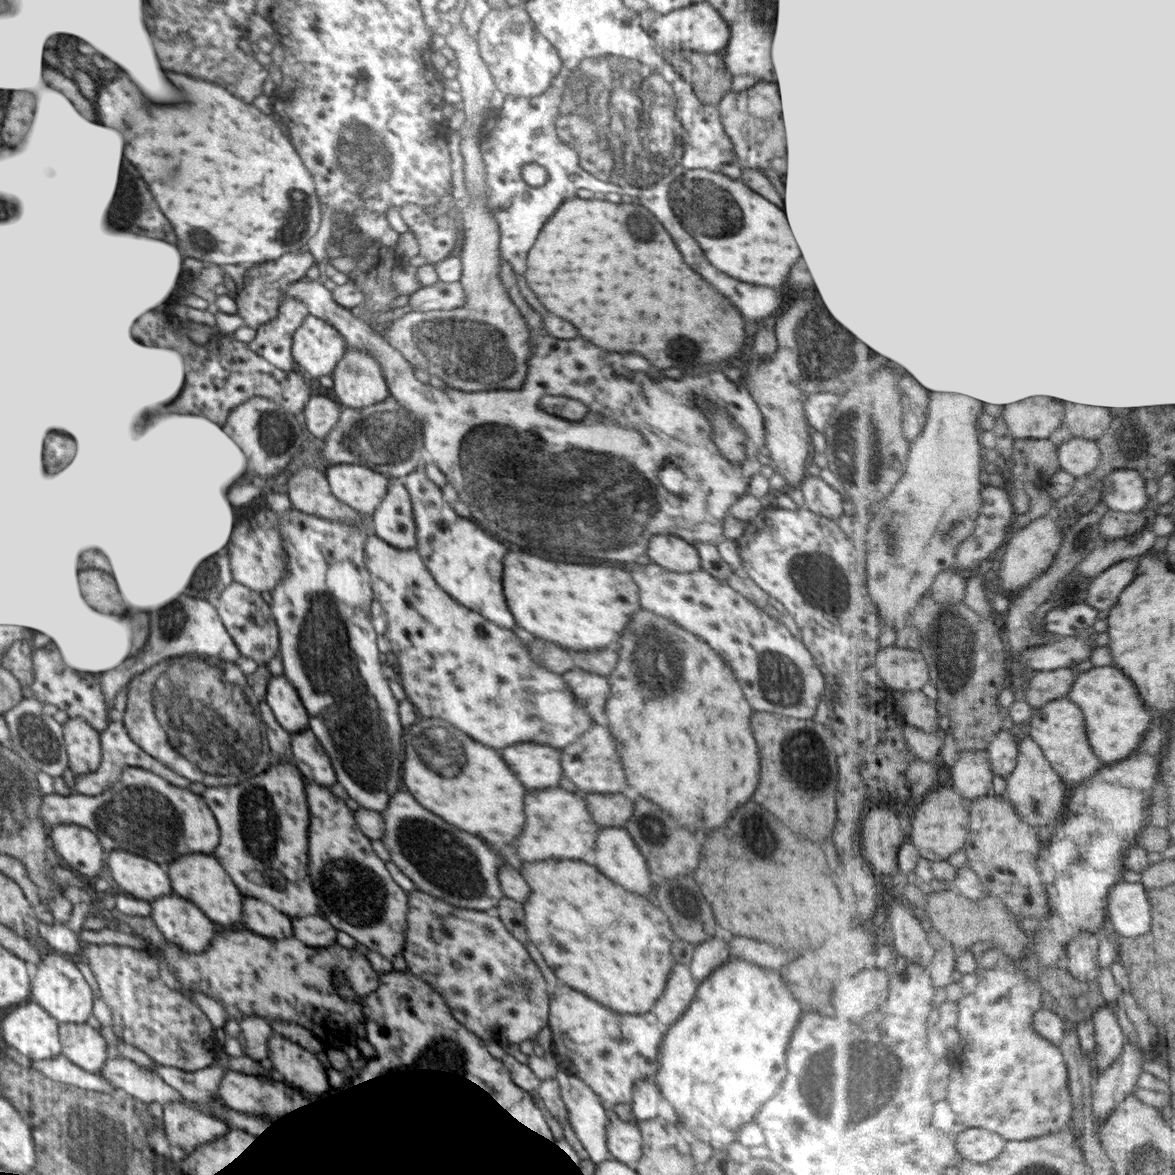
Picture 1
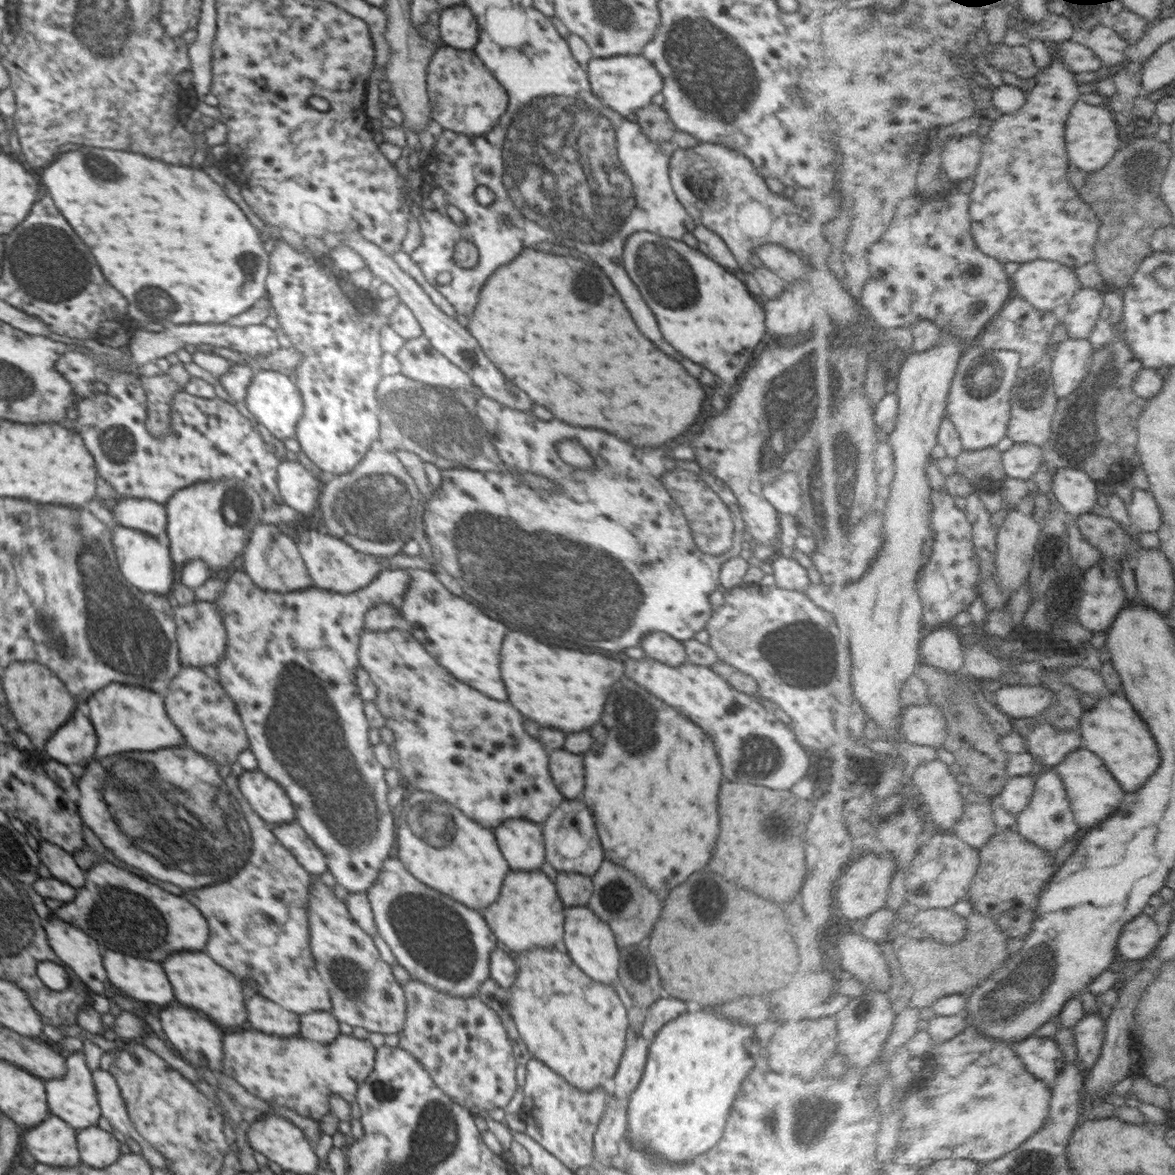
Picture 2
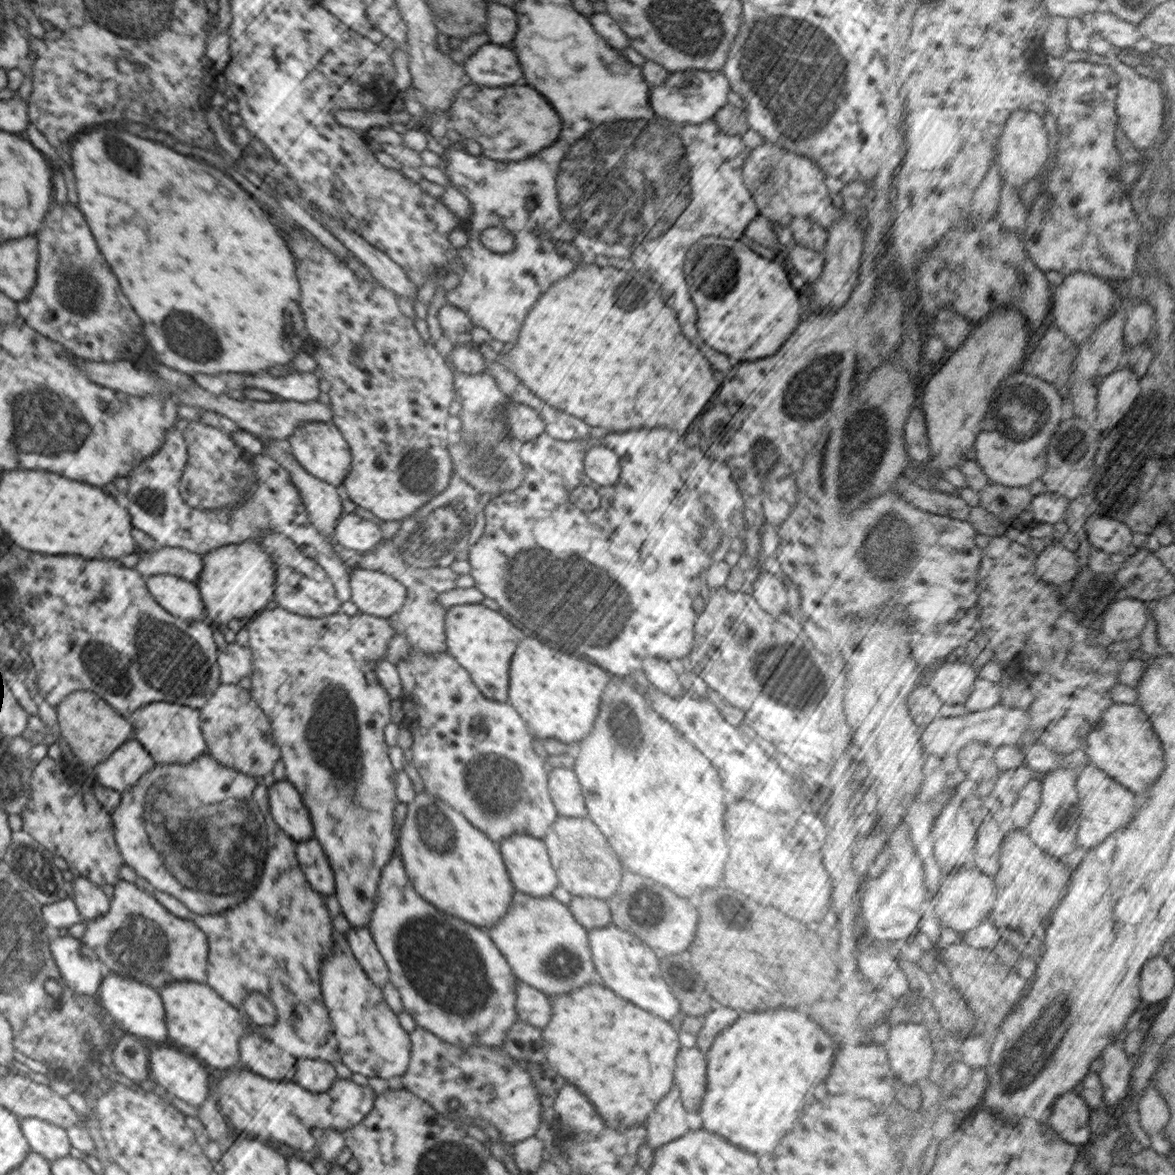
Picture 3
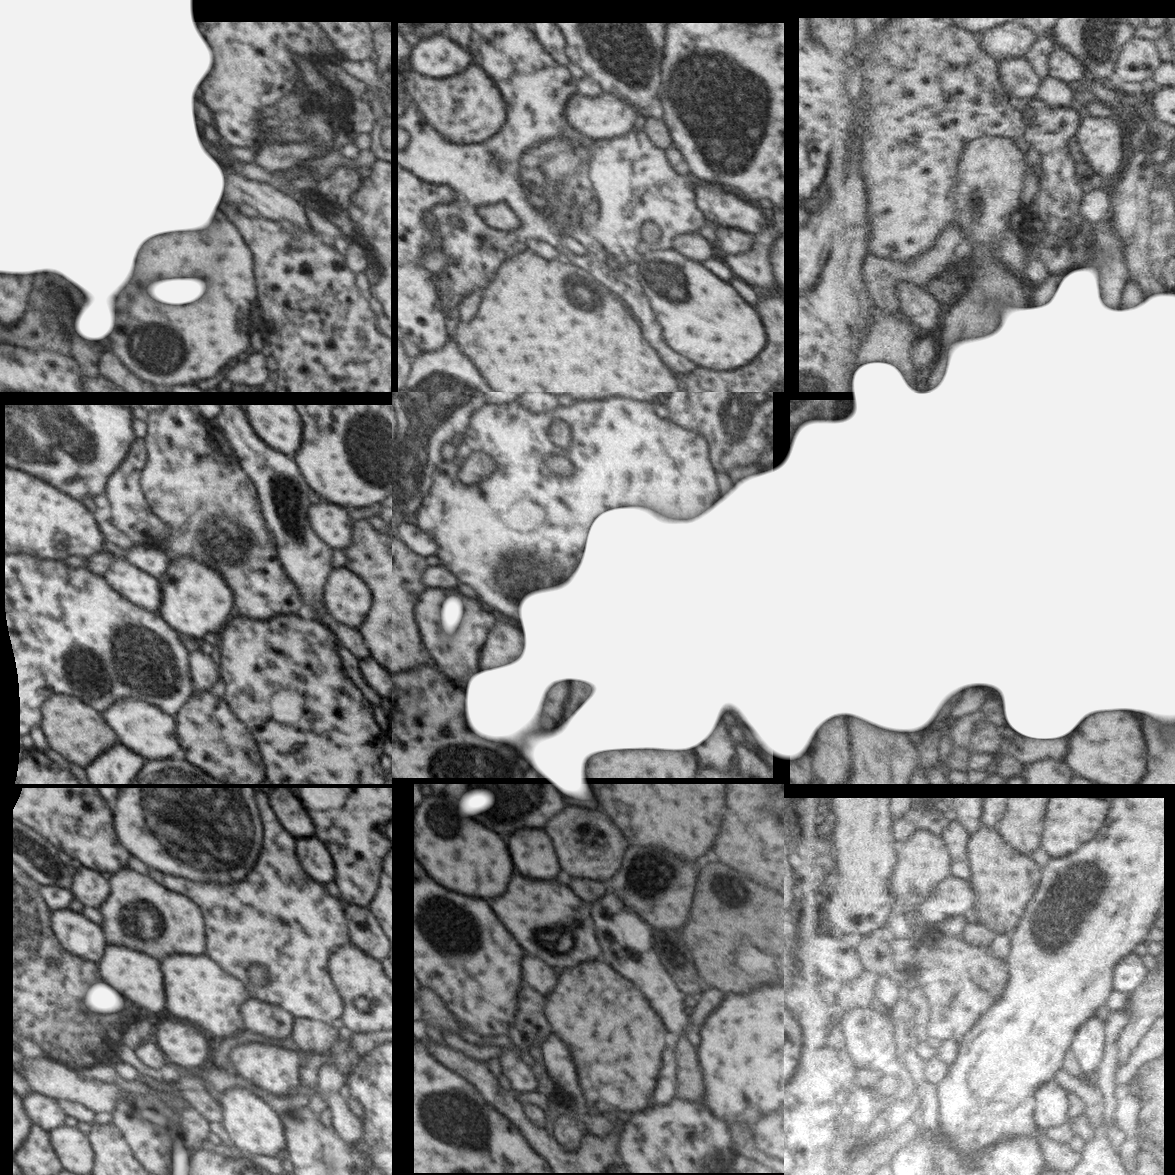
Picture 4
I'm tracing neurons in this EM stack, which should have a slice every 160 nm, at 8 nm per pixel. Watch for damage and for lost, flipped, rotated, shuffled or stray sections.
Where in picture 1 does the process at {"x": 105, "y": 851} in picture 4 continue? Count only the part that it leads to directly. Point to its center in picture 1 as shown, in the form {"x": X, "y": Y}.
{"x": 60, "y": 678}

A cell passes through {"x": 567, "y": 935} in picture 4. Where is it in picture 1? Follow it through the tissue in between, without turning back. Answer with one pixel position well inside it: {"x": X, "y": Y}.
{"x": 559, "y": 828}

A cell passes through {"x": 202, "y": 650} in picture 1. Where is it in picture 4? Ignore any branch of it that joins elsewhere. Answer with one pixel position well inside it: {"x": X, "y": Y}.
{"x": 142, "y": 727}

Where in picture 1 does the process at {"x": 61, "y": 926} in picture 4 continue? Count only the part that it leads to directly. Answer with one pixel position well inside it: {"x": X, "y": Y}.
{"x": 79, "y": 849}

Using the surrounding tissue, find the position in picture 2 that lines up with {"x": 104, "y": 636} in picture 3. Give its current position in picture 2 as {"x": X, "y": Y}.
{"x": 54, "y": 594}

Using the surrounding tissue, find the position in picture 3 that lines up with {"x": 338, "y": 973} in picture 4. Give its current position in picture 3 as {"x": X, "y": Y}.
{"x": 341, "y": 1012}

